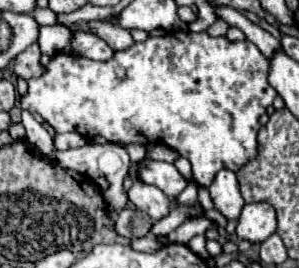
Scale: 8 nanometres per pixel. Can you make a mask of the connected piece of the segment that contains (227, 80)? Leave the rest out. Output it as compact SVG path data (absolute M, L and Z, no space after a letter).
M167 32L165 36L157 36L157 38L147 38L145 42L135 42L131 48L123 50L123 52L115 52L111 60L105 62L95 62L83 56L75 56L75 54L57 54L49 60L47 64L47 72L41 78L31 78L29 80L29 92L25 98L21 98L21 108L33 112L39 112L43 120L47 120L57 134L63 132L77 132L87 140L93 140L95 136L103 136L111 142L125 142L125 144L165 144L173 150L177 150L183 158L187 158L193 166L193 178L199 186L209 186L215 178L215 174L223 168L237 172L241 166L245 166L249 160L253 160L257 156L257 132L261 128L259 118L261 114L265 114L267 106L273 104L273 98L277 96L275 88L271 88L271 84L267 82L267 74L269 74L269 60L261 54L261 50L257 50L257 46L253 46L253 42L245 40L245 42L231 42L225 36L209 36L207 32Z

